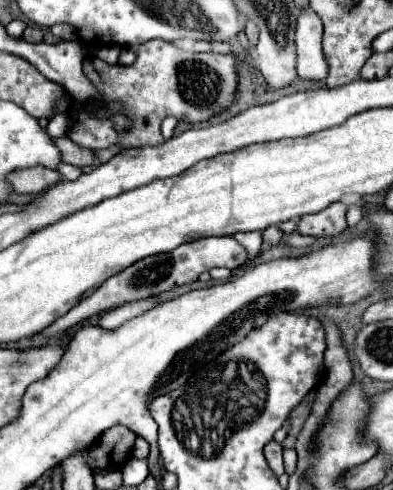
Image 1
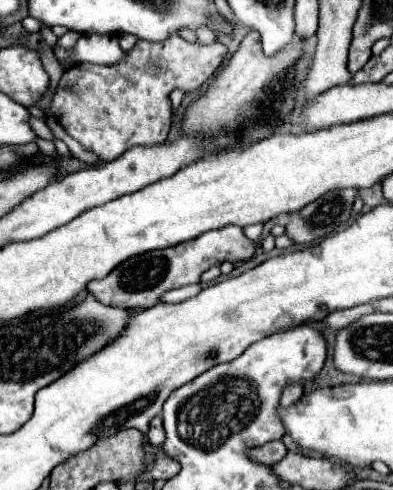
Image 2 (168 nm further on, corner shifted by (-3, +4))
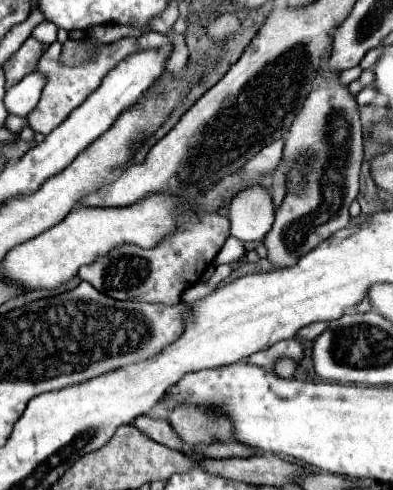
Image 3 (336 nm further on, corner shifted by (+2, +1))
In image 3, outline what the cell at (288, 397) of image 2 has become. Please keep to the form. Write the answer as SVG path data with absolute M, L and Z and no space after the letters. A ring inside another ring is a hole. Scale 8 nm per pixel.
M282 358L278 360L274 367L274 372L283 378L294 377L296 371L296 363L289 358Z

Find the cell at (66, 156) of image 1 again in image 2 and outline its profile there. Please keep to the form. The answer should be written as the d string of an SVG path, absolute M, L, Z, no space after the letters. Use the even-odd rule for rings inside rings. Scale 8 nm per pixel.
M30 118L30 122L32 122L32 128L34 128L34 132L36 132L40 138L44 138L44 140L50 140L50 142L54 142L54 140L56 140L56 138L54 138L54 134L52 134L52 130L46 126L46 122L44 122L44 120Z

